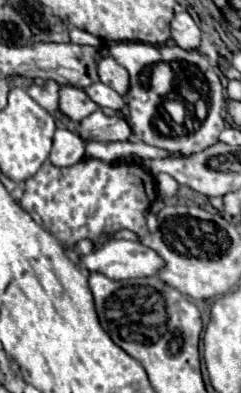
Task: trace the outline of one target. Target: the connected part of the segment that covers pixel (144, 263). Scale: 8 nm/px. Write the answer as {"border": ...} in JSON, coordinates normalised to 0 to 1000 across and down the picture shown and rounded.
{"border":[[[456,611],[349,651],[332,677],[365,692],[415,692],[456,712],[531,712],[639,702],[680,667],[631,631],[606,631],[581,616]]]}

